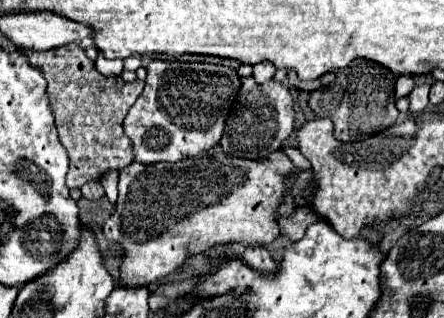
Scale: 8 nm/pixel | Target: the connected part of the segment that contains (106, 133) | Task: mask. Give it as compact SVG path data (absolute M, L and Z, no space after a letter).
M57 47L51 51L43 53L27 53L33 57L33 61L45 71L47 79L47 91L49 91L49 101L53 107L59 139L67 149L69 155L69 173L67 173L67 185L69 187L81 187L83 183L91 179L99 179L105 171L109 169L123 169L125 165L133 163L133 151L131 143L123 133L123 119L131 105L137 101L137 97L143 91L143 81L133 81L125 83L121 77L105 77L101 75L93 61L83 53L83 49L69 49L69 47Z

